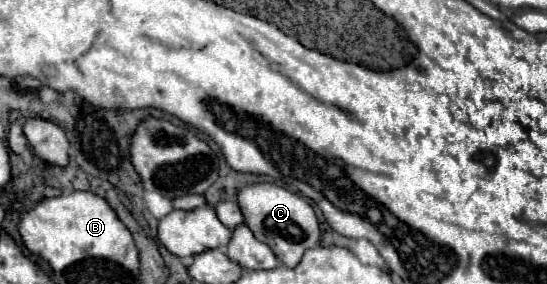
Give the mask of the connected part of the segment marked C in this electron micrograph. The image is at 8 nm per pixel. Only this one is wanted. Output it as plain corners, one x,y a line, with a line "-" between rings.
265,182
265,184
255,184
255,186
245,186
243,190
239,190
237,198
245,214
245,224
253,230
257,240
265,242
277,254
277,258
287,268
297,266
305,250
319,246
321,232
319,232
317,216
313,208
309,206
309,202
303,200
301,196
285,190
283,186

